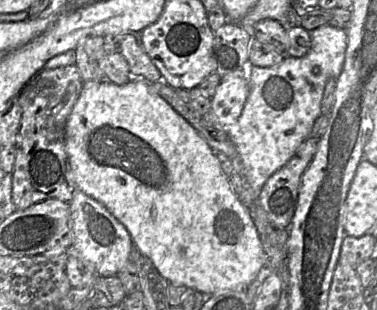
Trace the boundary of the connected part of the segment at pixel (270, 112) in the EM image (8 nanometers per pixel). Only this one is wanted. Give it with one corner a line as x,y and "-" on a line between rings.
324,24
308,32
311,36
311,48
305,56
299,58
284,56
283,61
277,65
252,67
249,94
241,115
234,124
223,128
236,147
246,169
249,188
257,194
257,197
267,179
283,167
309,137
315,120
321,115
321,101
326,83
331,78
337,79
343,69
348,42
346,30

